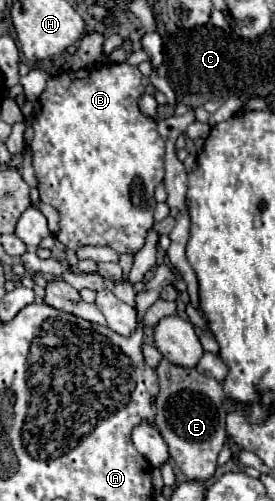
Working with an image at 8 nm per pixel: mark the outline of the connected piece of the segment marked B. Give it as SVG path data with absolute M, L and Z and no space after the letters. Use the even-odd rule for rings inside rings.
M126 62L122 64L108 64L108 66L100 66L100 68L94 68L94 70L76 70L76 72L66 72L66 74L58 74L58 76L52 76L48 80L48 88L44 90L44 94L40 96L40 110L30 118L30 126L26 128L24 132L24 138L28 142L28 146L32 148L32 166L34 166L34 174L36 174L36 180L38 180L38 190L40 190L40 200L44 204L50 204L58 210L58 216L60 216L60 230L56 234L56 238L66 246L70 248L72 252L78 250L80 246L86 246L86 244L92 244L92 246L110 246L114 248L118 254L120 252L138 252L142 246L144 246L144 240L146 240L146 232L152 228L154 224L154 218L152 218L152 212L156 208L156 200L154 200L154 190L156 186L164 180L164 140L158 136L156 132L156 122L148 116L144 116L140 110L138 110L138 98L140 94L144 92L144 84L142 84L142 74L138 72L136 66L130 66ZM136 184L136 204L132 200L132 186Z

